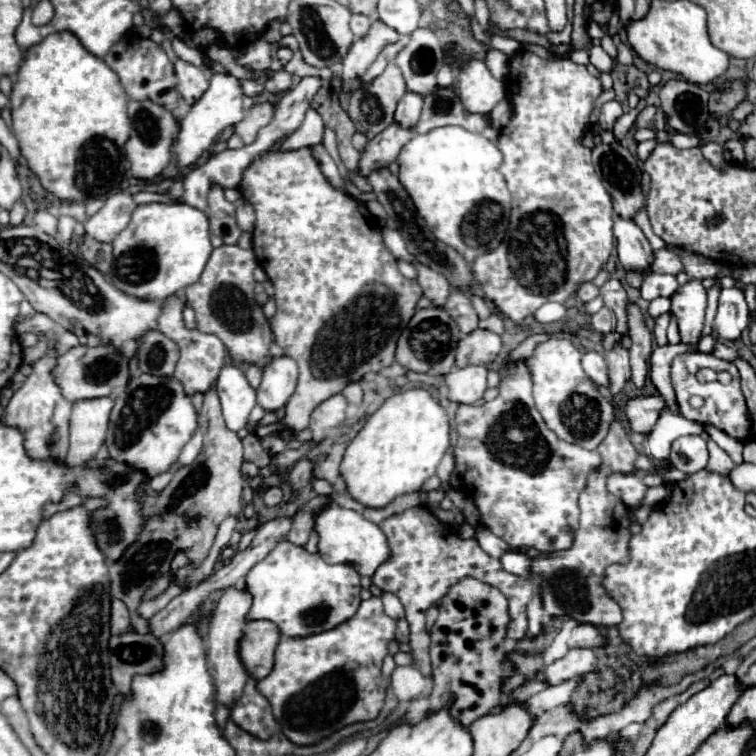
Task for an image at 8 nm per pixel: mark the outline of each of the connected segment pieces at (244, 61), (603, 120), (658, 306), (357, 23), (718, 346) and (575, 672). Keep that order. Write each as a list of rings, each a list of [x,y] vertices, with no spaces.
[[[258,37],[254,41],[254,45],[250,45],[246,49],[246,53],[238,57],[238,63],[256,73],[266,71],[272,63],[272,53],[270,53],[270,45],[264,41],[264,37]]]
[[[608,101],[608,103],[604,103],[602,109],[600,109],[600,121],[598,121],[598,125],[600,125],[604,131],[612,131],[616,119],[618,119],[622,113],[624,113],[624,111],[622,111],[622,105],[620,105],[618,101]]]
[[[658,297],[658,299],[654,299],[654,301],[650,303],[648,313],[650,313],[650,317],[652,317],[652,319],[656,319],[658,315],[666,313],[668,309],[670,309],[670,299],[668,299],[668,297]]]
[[[352,15],[350,27],[352,27],[352,33],[356,35],[356,39],[362,39],[362,37],[368,33],[370,25],[372,25],[370,17],[364,17],[364,15]]]
[[[718,341],[715,344],[713,354],[718,358],[727,361],[734,361],[737,357],[737,354],[733,349]]]
[[[570,649],[562,659],[556,659],[544,671],[544,683],[558,685],[574,677],[584,677],[596,669],[596,655],[592,649]]]

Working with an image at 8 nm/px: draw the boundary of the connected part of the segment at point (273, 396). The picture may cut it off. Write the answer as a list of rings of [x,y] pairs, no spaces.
[[[290,357],[272,359],[272,363],[264,369],[264,377],[260,389],[256,391],[256,401],[264,411],[276,411],[288,403],[296,389],[298,381],[298,365]]]

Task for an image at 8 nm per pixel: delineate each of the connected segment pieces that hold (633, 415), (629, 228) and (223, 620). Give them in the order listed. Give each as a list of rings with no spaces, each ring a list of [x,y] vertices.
[[[644,395],[644,397],[630,399],[626,403],[626,407],[624,407],[624,413],[626,413],[626,419],[630,423],[630,429],[634,433],[648,435],[654,429],[656,421],[658,421],[662,405],[664,405],[664,399],[654,397],[654,395]]]
[[[616,215],[614,235],[618,239],[618,257],[626,271],[648,275],[654,263],[654,249],[634,221],[626,221]]]
[[[226,589],[216,611],[214,611],[214,615],[212,615],[210,631],[208,631],[208,637],[206,637],[208,671],[210,671],[210,677],[212,677],[214,687],[216,687],[216,701],[226,705],[226,707],[232,707],[242,697],[244,685],[248,681],[248,673],[238,659],[238,641],[240,641],[242,631],[246,627],[246,615],[250,611],[250,605],[252,605],[252,597],[250,597],[248,591]]]

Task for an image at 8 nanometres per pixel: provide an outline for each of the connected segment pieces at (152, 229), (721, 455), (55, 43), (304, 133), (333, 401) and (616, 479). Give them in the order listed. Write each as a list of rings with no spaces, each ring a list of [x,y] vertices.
[[[186,203],[138,205],[138,209],[132,213],[130,225],[118,233],[112,247],[114,265],[108,273],[108,281],[122,293],[142,301],[162,301],[196,283],[214,249],[210,243],[206,213]]]
[[[708,437],[708,451],[710,451],[710,461],[706,465],[706,471],[728,477],[728,471],[734,469],[734,461],[728,457],[728,453],[720,449],[710,437]]]
[[[68,31],[48,35],[42,43],[28,49],[18,69],[18,79],[10,95],[12,131],[18,139],[20,153],[28,167],[36,173],[42,187],[62,201],[104,199],[116,191],[118,181],[126,173],[126,139],[130,135],[130,119],[126,111],[128,97],[118,75],[106,63],[90,55]]]
[[[308,109],[304,125],[296,133],[292,133],[286,141],[280,143],[280,151],[294,151],[294,149],[302,149],[302,147],[320,143],[322,141],[322,129],[324,129],[324,123],[318,117],[318,113]]]
[[[338,393],[338,395],[326,399],[324,403],[320,403],[320,405],[314,409],[314,413],[312,413],[312,417],[310,417],[312,441],[318,441],[318,443],[320,443],[320,441],[326,437],[326,431],[328,431],[328,429],[338,427],[338,425],[344,423],[344,419],[346,419],[346,415],[344,415],[346,405],[348,405],[348,403],[346,403],[344,395]]]
[[[610,475],[608,479],[608,491],[618,495],[628,507],[636,509],[642,505],[642,499],[648,491],[648,487],[642,483],[638,475]]]

